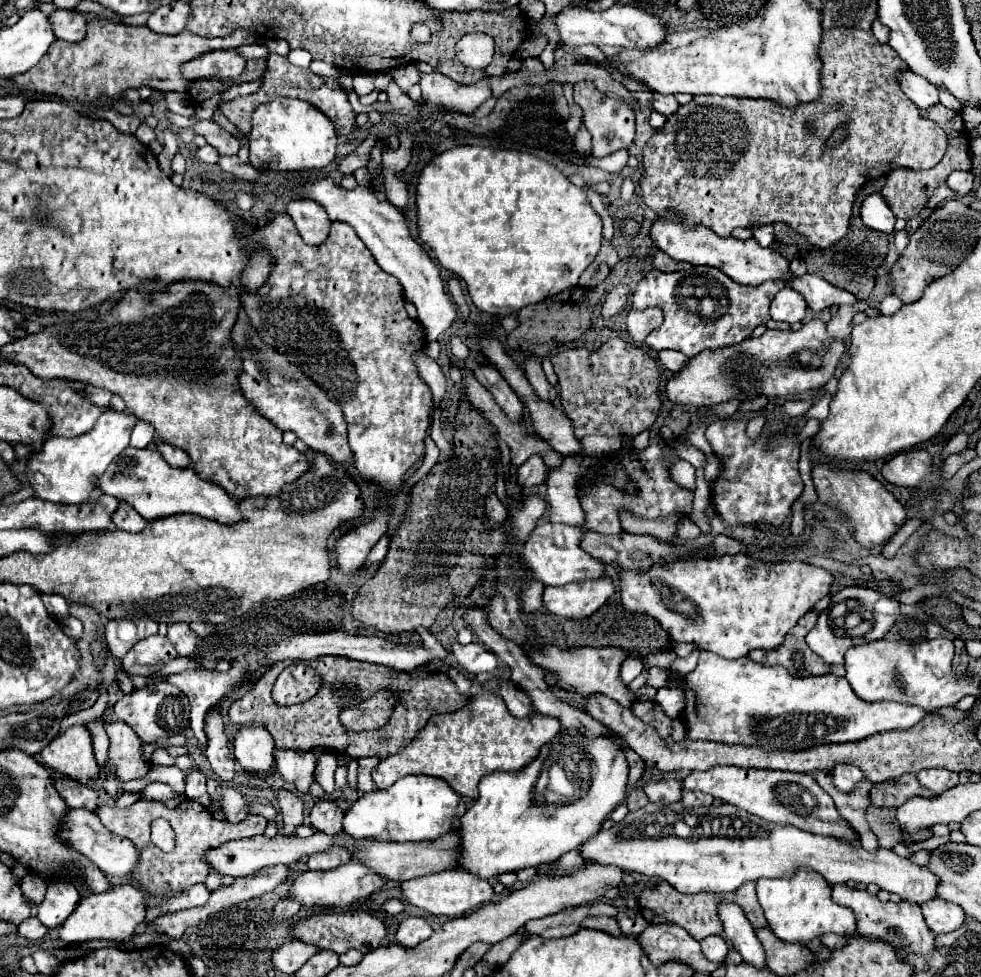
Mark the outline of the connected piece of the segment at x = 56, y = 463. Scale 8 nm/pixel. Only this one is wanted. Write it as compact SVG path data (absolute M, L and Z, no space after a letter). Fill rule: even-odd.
M108 410L100 416L100 422L88 432L78 438L60 438L50 436L46 438L44 446L38 452L28 454L24 476L40 500L60 502L60 504L84 504L90 502L92 492L96 490L98 478L106 472L108 464L122 454L124 448L130 444L130 432L136 422L136 416L130 412Z

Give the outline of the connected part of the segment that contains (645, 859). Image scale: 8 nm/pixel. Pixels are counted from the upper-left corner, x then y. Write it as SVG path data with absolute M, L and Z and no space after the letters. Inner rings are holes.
M646 804L636 812L628 812L628 816L622 822L612 824L612 828L600 830L596 838L580 848L580 856L586 862L662 878L682 894L734 892L744 882L794 876L800 868L814 870L828 884L844 884L848 880L854 880L856 884L876 884L914 904L934 898L938 886L938 878L928 872L928 868L916 866L908 858L898 858L892 850L880 848L876 854L870 854L864 848L852 850L836 838L808 834L794 826L772 826L746 810L736 810L728 804L698 808ZM688 816L694 816L694 826L690 826L690 832L682 834L678 832L678 826L684 824Z

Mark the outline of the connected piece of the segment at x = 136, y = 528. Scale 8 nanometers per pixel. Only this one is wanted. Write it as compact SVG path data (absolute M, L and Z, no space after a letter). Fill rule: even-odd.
M120 500L116 512L112 514L112 522L116 524L116 528L128 530L128 532L140 532L140 530L144 530L144 526L148 524L148 522L146 522L144 518L140 518L140 514L136 514L136 510L134 510L128 502L124 502L124 500Z

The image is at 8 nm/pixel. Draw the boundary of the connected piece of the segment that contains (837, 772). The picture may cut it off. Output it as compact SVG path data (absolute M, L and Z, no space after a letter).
M846 762L836 764L830 774L832 774L836 790L842 794L850 794L862 780L866 780L866 774L858 766L846 764Z

